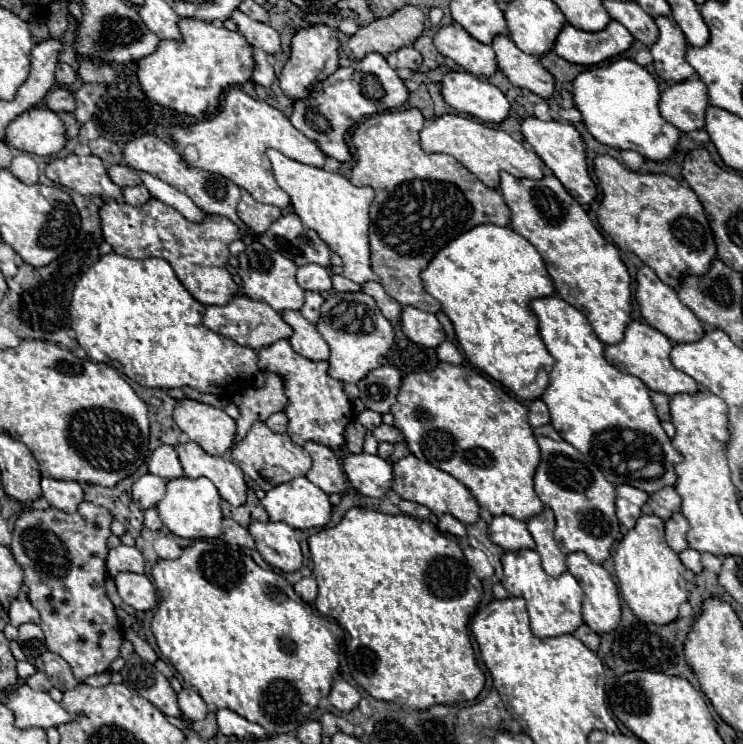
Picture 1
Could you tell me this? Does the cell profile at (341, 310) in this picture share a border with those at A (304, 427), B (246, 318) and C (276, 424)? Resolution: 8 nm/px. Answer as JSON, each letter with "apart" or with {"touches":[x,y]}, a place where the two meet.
{"A":{"touches":[330,375]},"B":"apart","C":"apart"}

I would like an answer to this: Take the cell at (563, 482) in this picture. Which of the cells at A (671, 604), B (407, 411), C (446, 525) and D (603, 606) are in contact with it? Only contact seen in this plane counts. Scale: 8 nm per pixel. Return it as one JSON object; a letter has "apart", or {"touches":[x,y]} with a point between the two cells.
{"A":{"touches":[615,544]},"B":{"touches":[534,474]},"C":"apart","D":{"touches":[587,556]}}

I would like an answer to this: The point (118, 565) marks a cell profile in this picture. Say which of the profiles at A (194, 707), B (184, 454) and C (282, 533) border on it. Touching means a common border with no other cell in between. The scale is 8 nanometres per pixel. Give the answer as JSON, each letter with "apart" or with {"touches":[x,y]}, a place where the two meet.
{"A":"apart","B":"apart","C":"apart"}

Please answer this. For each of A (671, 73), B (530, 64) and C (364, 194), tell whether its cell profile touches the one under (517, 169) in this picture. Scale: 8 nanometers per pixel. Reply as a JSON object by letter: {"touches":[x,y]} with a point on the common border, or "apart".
{"A":"apart","B":"apart","C":"apart"}

